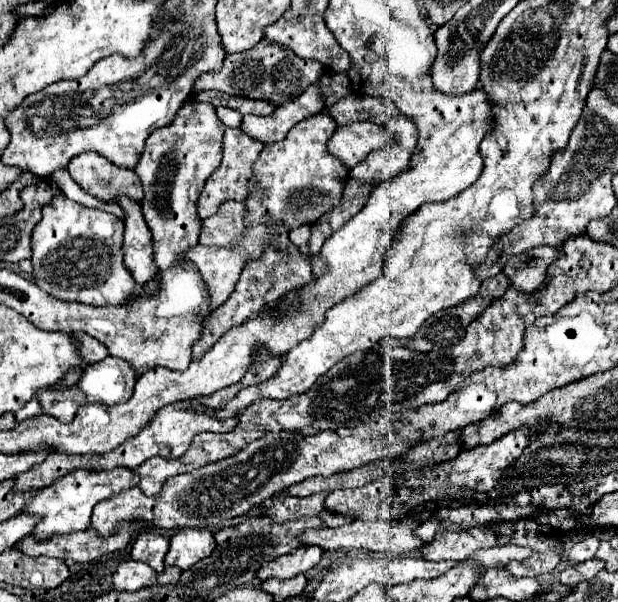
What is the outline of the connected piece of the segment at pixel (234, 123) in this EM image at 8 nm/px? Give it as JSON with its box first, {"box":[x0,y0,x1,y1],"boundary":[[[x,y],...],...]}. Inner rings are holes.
{"box":[216,107,242,127],"boundary":[[[218,107],[216,109],[216,115],[218,119],[226,125],[226,127],[240,127],[240,121],[242,121],[242,115],[234,109],[226,109],[226,107]]]}

